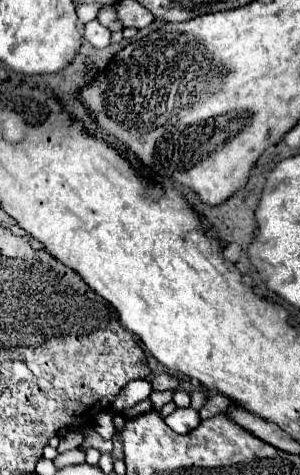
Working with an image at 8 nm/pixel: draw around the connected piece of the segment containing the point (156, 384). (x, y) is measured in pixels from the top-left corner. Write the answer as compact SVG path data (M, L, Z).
M163 372L163 374L157 374L151 384L153 384L153 390L175 390L177 388L177 378Z

